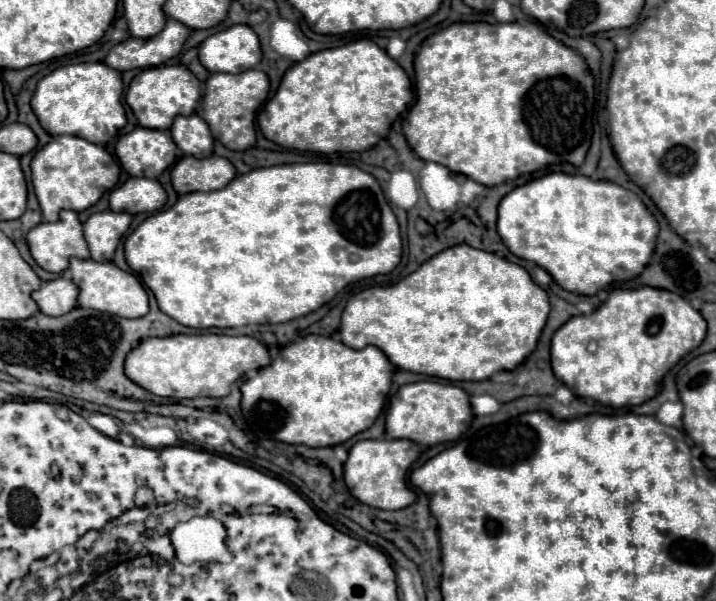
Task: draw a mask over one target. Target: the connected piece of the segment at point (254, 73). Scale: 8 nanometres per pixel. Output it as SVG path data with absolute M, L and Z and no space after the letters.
M250 69L246 73L212 73L204 83L204 121L210 125L214 137L232 151L246 151L256 145L254 117L260 105L266 101L270 91L270 81L264 71Z

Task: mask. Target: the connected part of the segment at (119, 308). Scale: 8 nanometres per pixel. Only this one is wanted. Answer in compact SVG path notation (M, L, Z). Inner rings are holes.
M72 259L69 261L69 268L72 274L72 281L78 285L78 305L84 309L98 309L106 313L114 313L118 317L144 317L148 313L148 293L144 291L142 283L128 271L122 271L114 263L98 263L94 259Z

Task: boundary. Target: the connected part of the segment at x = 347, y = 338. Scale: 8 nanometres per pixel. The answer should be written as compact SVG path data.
M456 245L434 255L392 287L372 287L354 295L342 313L340 339L352 349L368 345L382 349L398 369L448 381L484 381L498 371L516 369L536 349L548 313L546 291L530 279L524 267L470 245Z

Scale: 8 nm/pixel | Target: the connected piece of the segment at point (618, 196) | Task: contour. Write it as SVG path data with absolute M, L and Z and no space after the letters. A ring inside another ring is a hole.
M548 173L522 187L516 187L500 201L498 235L516 257L534 261L546 269L562 289L580 295L596 295L600 289L606 289L612 283L626 283L642 273L656 247L658 221L636 193L616 183L592 181L582 175Z

